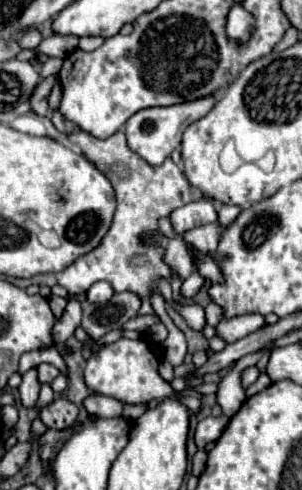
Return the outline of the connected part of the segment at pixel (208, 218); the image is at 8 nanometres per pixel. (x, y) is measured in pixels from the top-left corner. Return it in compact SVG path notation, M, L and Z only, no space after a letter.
M211 200L189 202L181 208L175 208L169 214L169 220L171 220L171 226L173 226L175 234L183 234L185 230L191 230L195 226L217 222L217 210L213 208Z

